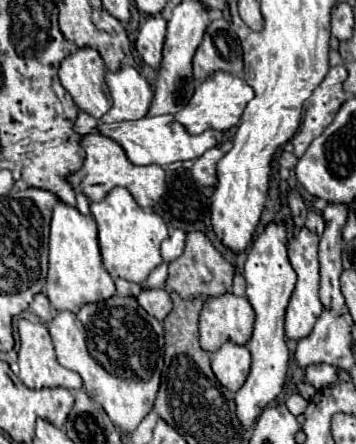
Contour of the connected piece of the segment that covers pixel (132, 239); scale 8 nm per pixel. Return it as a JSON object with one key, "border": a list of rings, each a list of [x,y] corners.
{"border":[[[115,187],[103,201],[91,203],[91,215],[97,221],[101,261],[107,273],[113,279],[123,277],[133,283],[147,281],[149,273],[163,261],[159,253],[159,245],[167,237],[167,225],[163,217],[155,211],[141,209],[131,193],[123,187]]]}

